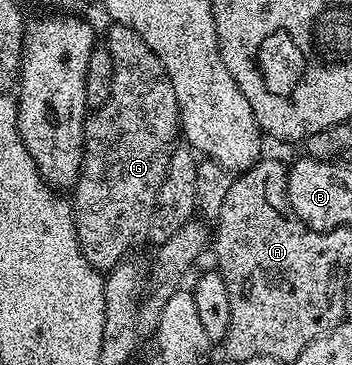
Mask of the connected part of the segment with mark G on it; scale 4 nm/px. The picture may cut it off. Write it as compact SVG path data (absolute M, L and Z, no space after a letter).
M112 23L107 32L105 47L115 59L113 94L105 106L96 108L83 125L83 169L73 189L73 211L81 250L91 265L100 270L110 270L122 264L153 228L155 204L159 200L161 182L167 173L177 145L181 140L179 103L173 90L167 68L153 50L133 30L124 24Z

